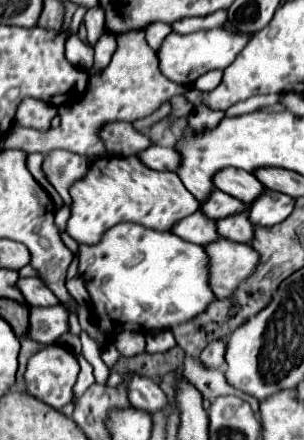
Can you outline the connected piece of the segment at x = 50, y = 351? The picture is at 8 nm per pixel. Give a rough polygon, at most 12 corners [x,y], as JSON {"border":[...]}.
{"border":[[47,345],[29,359],[27,391],[61,409],[73,401],[77,357]]}

